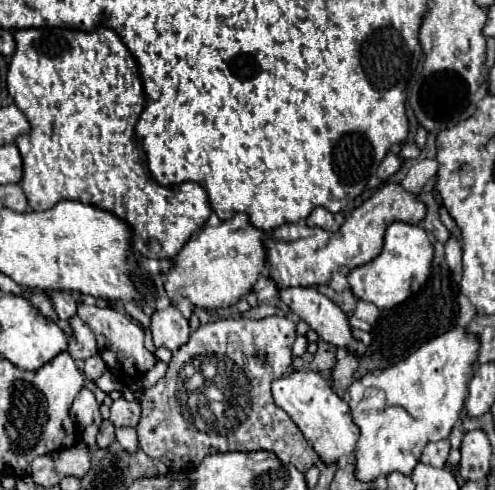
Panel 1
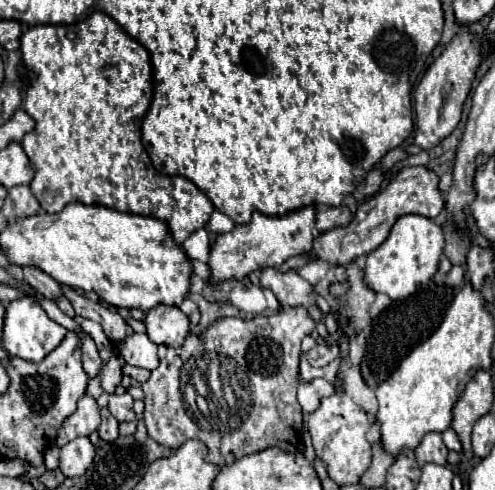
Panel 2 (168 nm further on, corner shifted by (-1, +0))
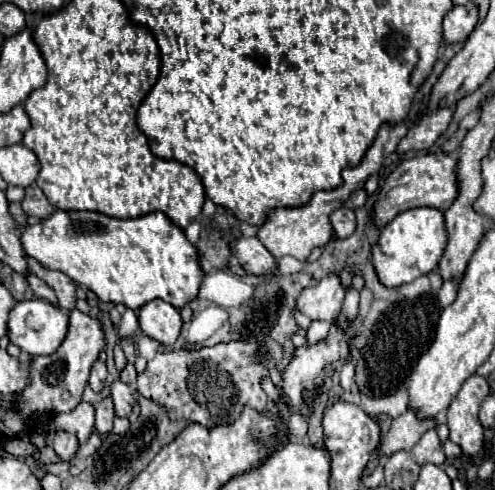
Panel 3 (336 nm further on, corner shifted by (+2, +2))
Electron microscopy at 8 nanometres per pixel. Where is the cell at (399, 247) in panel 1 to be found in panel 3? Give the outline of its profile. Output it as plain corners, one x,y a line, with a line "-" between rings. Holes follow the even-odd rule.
411,208
397,214
389,224
381,228
381,236
373,246
373,266
381,284
387,288
397,288
413,282
417,276
429,274
437,268
439,258
447,244
445,218
439,208

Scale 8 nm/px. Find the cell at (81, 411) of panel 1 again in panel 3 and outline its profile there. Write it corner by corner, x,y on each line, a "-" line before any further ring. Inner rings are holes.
81,402
77,404
71,412
63,412
57,414
49,426
49,432
53,430
65,430
77,436
79,444
83,446
87,442
87,438
93,432
93,424
95,424
95,410
91,404

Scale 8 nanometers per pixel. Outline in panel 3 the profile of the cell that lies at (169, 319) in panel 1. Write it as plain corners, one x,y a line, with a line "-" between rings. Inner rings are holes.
165,300
147,302
145,306
139,308
137,318
139,318
141,332
145,332
149,338
153,338
165,346
175,344
175,340
181,332
181,326
183,326
177,308
173,308

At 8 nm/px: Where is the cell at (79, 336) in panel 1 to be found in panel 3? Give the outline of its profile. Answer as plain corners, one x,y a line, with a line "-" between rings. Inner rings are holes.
27,274
27,284
31,286
31,290
33,290
33,294
35,294
37,298
43,298
43,300
49,300
51,304
57,304
55,292
53,292
43,280
39,280
35,274

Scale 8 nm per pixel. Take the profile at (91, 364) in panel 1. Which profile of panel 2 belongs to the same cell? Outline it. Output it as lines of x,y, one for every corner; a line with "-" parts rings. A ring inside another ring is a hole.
129,364
124,365
122,368
122,374
130,376
136,380
136,382
140,382
140,384
146,382
146,380
150,378
150,370
144,370
144,368
138,368

